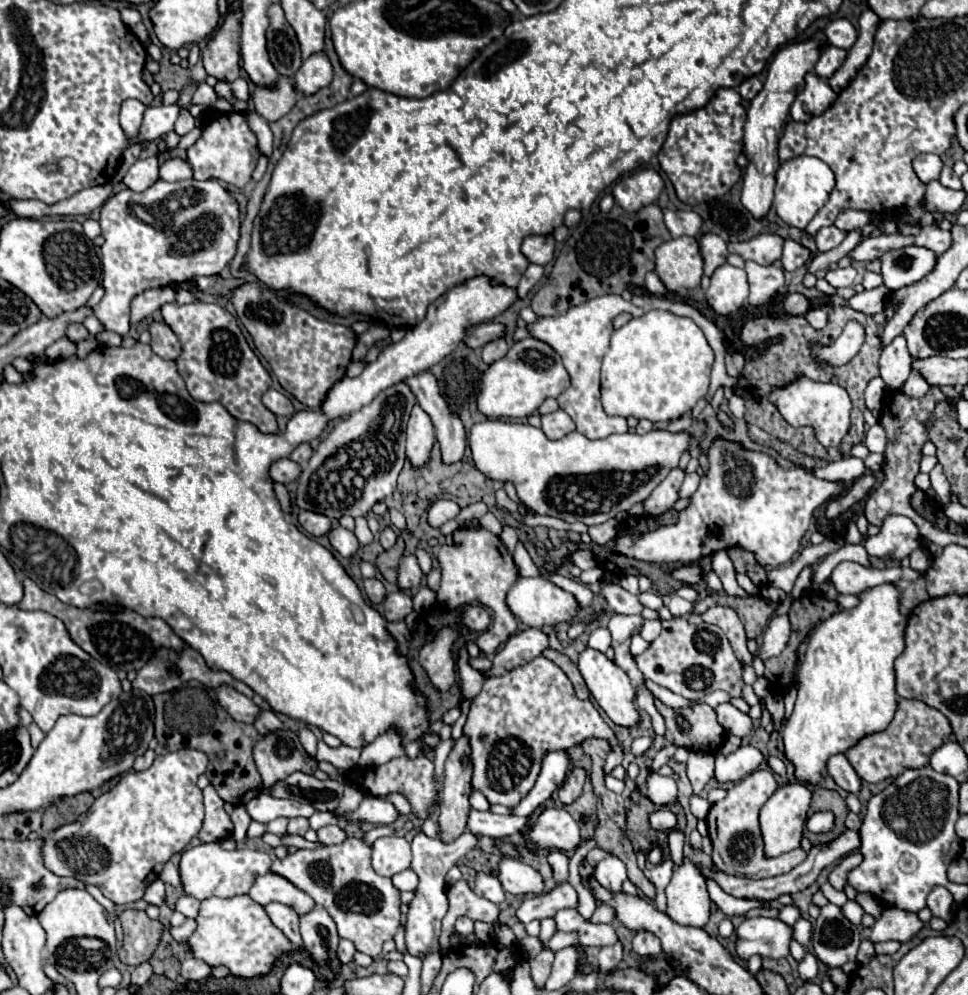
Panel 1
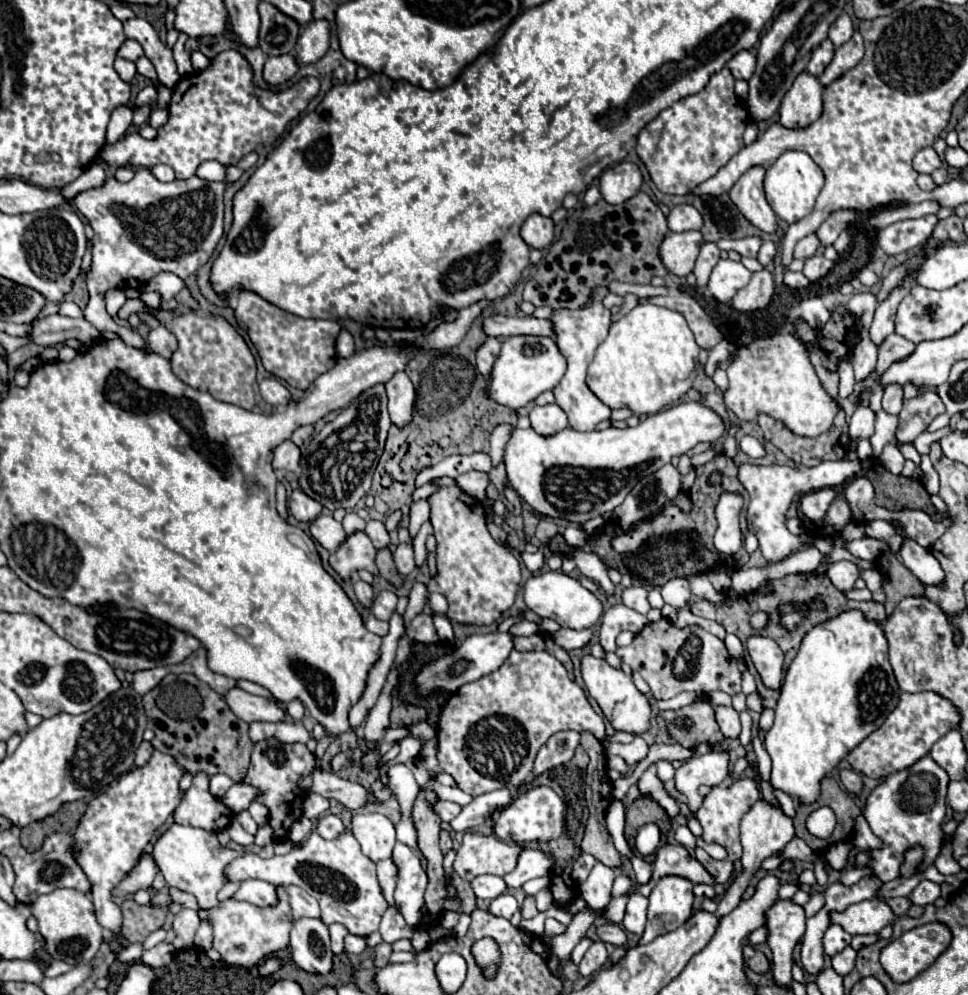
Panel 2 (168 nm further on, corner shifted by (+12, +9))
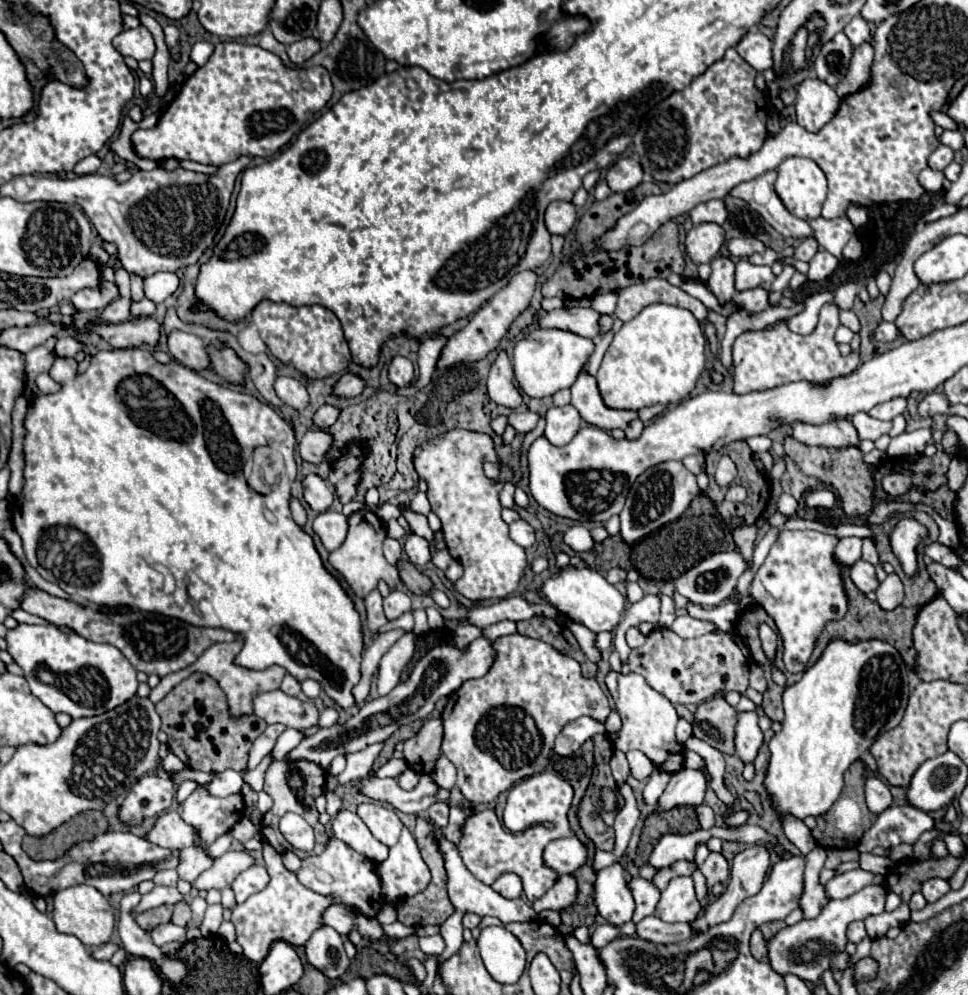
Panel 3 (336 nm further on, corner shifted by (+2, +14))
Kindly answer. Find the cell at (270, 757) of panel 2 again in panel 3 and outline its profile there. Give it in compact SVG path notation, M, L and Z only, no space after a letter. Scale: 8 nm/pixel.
M281 758L281 760L273 760L271 766L267 768L265 772L265 792L273 798L273 808L263 816L261 820L261 834L263 838L277 850L277 852L285 852L285 850L291 850L295 852L299 858L305 858L307 852L301 852L297 848L293 848L285 836L279 832L279 818L287 812L295 812L299 816L303 816L307 820L307 824L315 830L315 838L317 838L317 854L321 854L325 850L325 844L327 844L327 834L325 834L325 828L323 824L319 824L319 812L315 808L315 798L319 794L325 792L325 770L319 766L319 764L313 764L309 760L287 760L287 758Z

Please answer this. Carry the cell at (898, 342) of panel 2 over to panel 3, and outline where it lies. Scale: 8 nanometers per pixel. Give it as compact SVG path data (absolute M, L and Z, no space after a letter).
M883 322L875 330L875 340L881 340L881 342L893 342L893 340L897 340L897 336L899 336L899 330L891 322Z

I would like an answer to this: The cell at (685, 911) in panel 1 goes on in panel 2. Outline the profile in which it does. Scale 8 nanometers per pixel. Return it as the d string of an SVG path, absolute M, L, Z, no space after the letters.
M663 877L649 895L647 929L637 945L675 931L693 915L693 883L683 877Z

